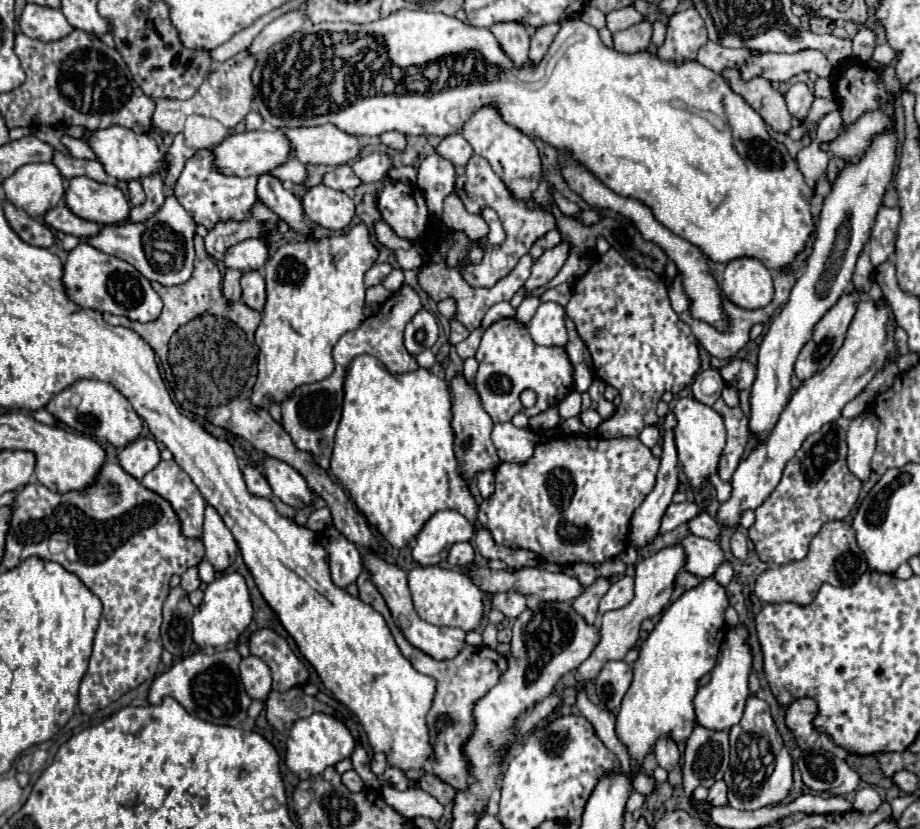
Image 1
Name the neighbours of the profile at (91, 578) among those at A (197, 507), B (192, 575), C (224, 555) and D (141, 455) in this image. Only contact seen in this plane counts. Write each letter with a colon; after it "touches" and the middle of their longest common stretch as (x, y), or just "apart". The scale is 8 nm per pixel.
A: touches (172, 507)
B: touches (188, 568)
C: touches (204, 547)
D: touches (126, 471)

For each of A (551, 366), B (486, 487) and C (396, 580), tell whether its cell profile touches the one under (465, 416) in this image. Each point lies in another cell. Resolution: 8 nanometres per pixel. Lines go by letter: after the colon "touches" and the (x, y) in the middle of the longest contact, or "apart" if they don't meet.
A: touches (481, 405)
B: touches (483, 471)
C: apart

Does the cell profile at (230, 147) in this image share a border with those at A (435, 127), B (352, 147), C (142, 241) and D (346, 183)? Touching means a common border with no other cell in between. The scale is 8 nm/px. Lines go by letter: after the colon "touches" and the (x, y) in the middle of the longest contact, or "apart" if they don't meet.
A: touches (275, 127)
B: touches (290, 143)
C: apart
D: apart

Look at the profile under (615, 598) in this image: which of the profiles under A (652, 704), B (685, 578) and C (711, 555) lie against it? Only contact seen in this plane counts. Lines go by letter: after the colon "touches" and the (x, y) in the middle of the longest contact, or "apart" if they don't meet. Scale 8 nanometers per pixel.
A: apart
B: apart
C: apart

